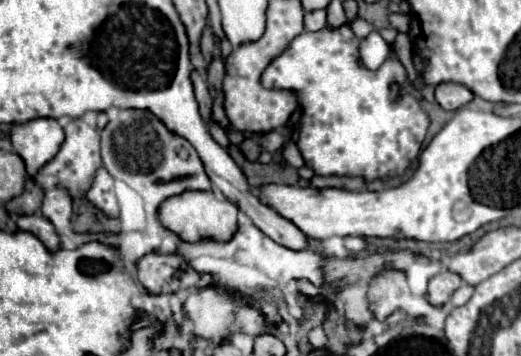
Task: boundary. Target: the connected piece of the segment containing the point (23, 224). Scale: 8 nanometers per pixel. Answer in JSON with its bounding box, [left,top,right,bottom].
[16,214,60,250]

